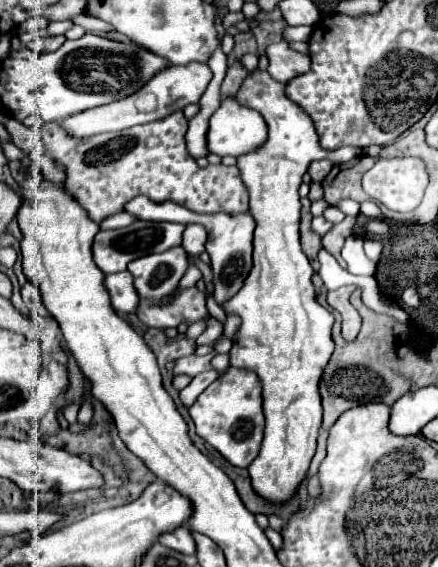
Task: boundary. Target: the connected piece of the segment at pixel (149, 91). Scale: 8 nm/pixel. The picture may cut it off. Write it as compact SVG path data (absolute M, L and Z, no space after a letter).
M189 63L185 67L171 65L171 67L163 69L161 73L157 73L143 89L139 89L131 97L121 99L121 101L113 101L109 105L101 105L101 107L93 107L93 109L81 111L81 113L69 117L67 121L63 121L61 125L73 137L91 137L91 135L97 135L97 133L121 131L125 127L149 123L149 121L161 119L161 117L165 117L169 113L183 111L191 103L199 103L199 99L205 93L211 77L213 77L211 69L207 65L201 65L201 63Z

